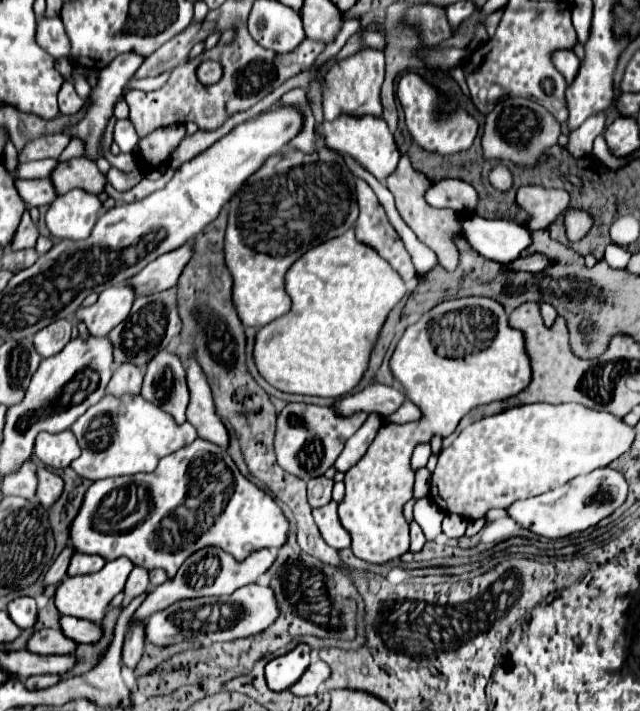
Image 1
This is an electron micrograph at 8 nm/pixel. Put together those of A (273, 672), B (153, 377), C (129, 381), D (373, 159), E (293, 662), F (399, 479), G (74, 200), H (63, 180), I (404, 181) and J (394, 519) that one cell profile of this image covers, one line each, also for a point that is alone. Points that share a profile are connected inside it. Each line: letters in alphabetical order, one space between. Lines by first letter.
A E
B
C
D
F J
G
H
I

